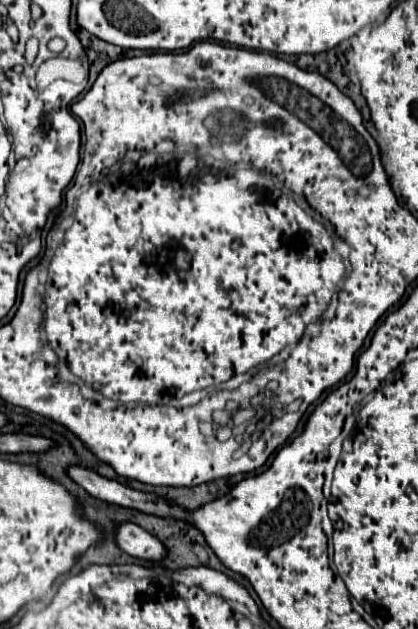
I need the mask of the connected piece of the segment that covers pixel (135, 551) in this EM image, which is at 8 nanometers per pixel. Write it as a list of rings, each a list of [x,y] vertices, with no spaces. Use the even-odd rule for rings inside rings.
[[[132,522],[118,526],[116,542],[126,554],[134,558],[150,562],[162,562],[166,558],[166,548],[162,548],[162,542],[158,542],[158,538],[154,538],[152,534],[148,534],[146,530]]]

